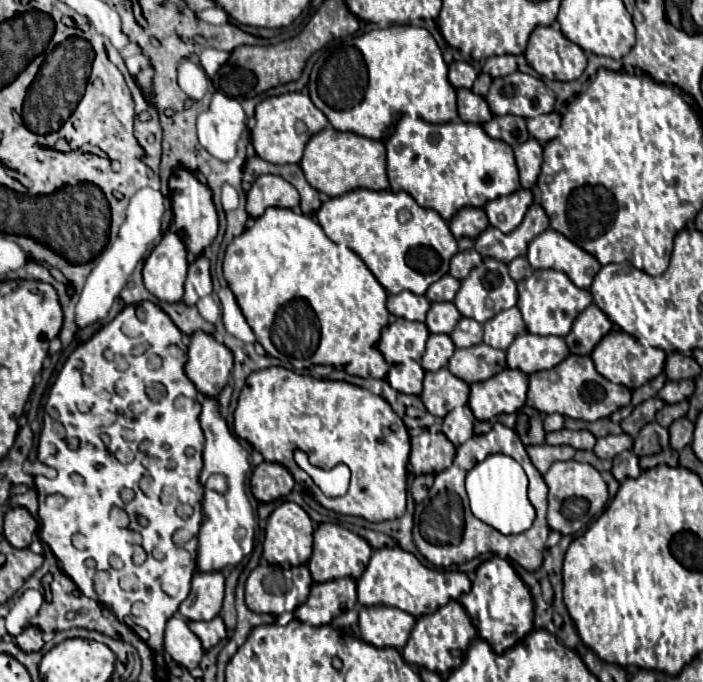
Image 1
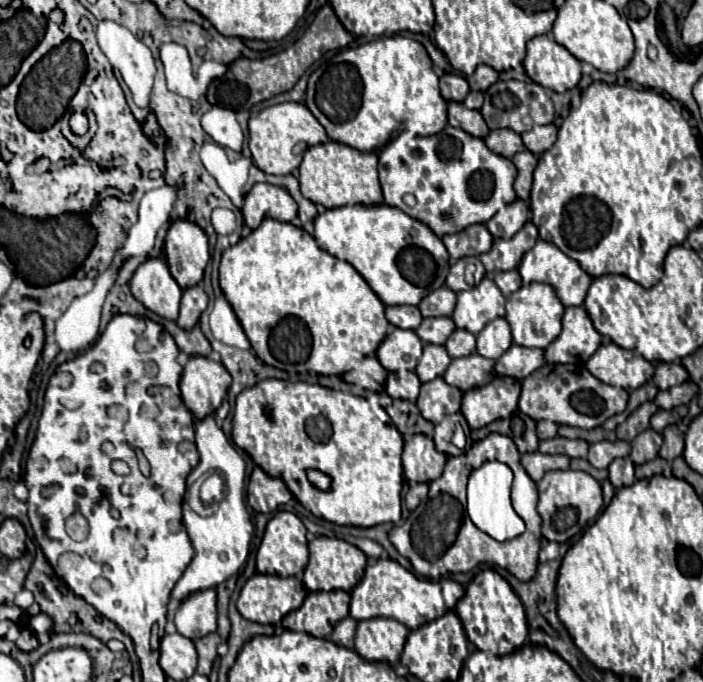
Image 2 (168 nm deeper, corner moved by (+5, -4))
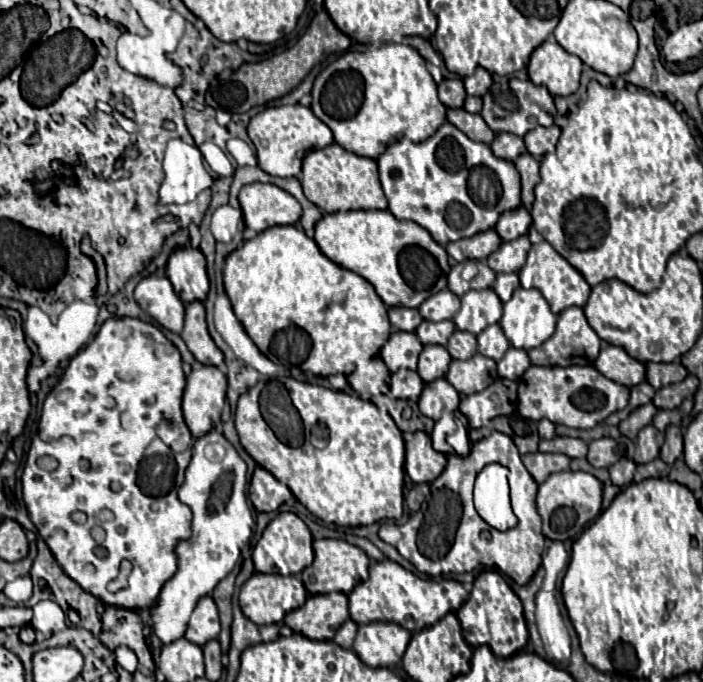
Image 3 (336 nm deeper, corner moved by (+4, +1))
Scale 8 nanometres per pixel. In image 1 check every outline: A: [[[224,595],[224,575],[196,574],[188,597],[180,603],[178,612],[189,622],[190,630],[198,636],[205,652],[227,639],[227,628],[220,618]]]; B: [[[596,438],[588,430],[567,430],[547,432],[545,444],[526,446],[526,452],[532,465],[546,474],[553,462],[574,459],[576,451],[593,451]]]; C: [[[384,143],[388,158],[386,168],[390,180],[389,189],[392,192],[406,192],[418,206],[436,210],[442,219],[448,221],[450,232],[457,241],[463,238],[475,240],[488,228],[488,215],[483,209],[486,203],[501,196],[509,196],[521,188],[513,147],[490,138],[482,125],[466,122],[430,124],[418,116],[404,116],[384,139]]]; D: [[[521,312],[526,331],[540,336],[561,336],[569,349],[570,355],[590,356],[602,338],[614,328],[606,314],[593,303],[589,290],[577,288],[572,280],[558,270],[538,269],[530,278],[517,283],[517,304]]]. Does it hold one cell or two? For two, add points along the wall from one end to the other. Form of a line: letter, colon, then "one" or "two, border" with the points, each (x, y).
A: two, border (219, 615), (209, 620), (198, 620), (189, 623)
B: two, border (545, 443), (554, 445), (566, 444), (577, 450)
C: two, border (482, 208), (464, 207), (448, 222)
D: two, border (592, 303), (590, 302), (575, 316), (571, 327), (563, 337)

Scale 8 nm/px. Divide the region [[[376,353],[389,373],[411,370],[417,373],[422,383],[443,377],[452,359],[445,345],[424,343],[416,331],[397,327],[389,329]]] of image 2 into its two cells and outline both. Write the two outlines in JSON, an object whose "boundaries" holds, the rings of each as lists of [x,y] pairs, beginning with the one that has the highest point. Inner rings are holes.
{"boundaries":[[[[391,327],[377,347],[377,358],[389,373],[401,369],[414,371],[421,359],[423,345],[416,331]]],[[[424,343],[421,359],[418,360],[414,372],[417,373],[420,382],[430,382],[438,376],[443,377],[451,359],[445,345]]]]}

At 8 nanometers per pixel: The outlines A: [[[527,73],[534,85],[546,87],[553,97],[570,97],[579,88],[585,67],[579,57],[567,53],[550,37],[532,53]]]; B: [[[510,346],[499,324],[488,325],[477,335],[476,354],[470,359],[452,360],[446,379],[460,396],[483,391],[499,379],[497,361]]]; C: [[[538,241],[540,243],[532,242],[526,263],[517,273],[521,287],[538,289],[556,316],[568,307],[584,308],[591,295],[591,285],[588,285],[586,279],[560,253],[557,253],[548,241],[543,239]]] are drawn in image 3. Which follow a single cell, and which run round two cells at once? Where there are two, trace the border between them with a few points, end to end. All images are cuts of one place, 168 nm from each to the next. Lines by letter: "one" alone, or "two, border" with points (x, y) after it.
A: one
B: two, border (476, 352), (486, 356), (496, 362)
C: one

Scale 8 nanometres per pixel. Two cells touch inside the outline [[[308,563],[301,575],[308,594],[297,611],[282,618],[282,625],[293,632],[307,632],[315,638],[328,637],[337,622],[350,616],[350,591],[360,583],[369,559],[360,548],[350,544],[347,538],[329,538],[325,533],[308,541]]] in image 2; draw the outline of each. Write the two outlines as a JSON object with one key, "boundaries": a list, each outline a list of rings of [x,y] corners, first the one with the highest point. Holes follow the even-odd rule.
{"boundaries":[[[[325,533],[313,536],[308,541],[308,563],[301,575],[303,585],[311,592],[345,590],[350,593],[360,583],[364,576],[366,564],[369,559],[360,548],[350,544],[347,538],[329,538]]],[[[308,591],[301,607],[282,618],[282,625],[293,632],[302,631],[315,638],[325,638],[335,624],[347,616],[350,616],[350,593],[347,591]]]]}

